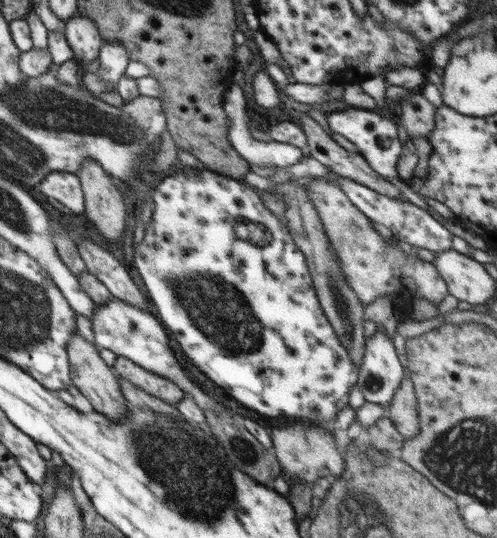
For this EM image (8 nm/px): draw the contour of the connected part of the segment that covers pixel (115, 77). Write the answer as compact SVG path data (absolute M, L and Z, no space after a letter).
M104 41L99 51L100 66L98 72L105 85L114 85L114 89L116 89L118 80L125 75L126 66L131 60L122 43Z

